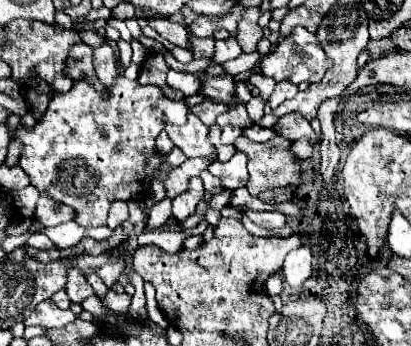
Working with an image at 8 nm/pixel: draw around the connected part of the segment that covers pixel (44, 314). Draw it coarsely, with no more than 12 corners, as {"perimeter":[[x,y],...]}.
{"perimeter":[[42,301],[24,325],[66,327],[76,315]]}

